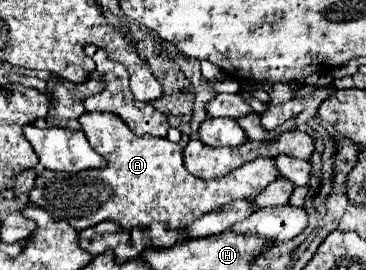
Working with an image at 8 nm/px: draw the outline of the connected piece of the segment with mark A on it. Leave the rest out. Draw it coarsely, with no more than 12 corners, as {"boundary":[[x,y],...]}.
{"boundary":[[110,112],[80,124],[108,166],[40,170],[32,204],[78,232],[180,228],[280,176],[258,158],[200,180],[180,144]]}

